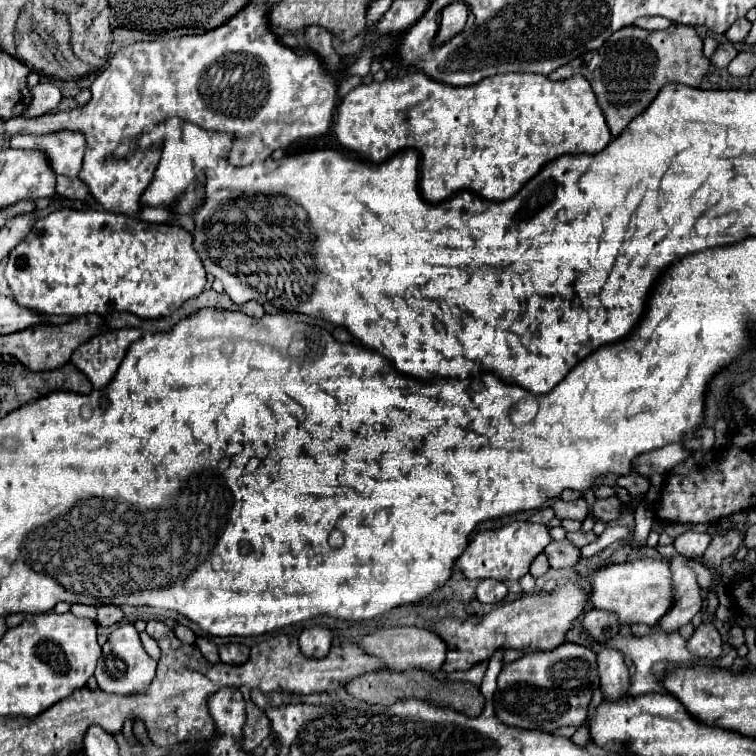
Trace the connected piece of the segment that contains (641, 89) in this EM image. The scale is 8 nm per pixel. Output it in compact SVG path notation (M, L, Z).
M625 26L611 34L611 38L599 48L591 50L569 64L549 74L551 80L563 80L581 74L589 80L597 102L605 114L611 136L617 138L627 124L639 116L659 94L665 84L685 84L699 88L703 74L709 70L709 62L703 60L701 38L691 26L671 26L667 30L649 32L637 26Z

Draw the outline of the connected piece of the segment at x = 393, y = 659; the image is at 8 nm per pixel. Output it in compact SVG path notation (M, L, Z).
M417 626L379 628L373 634L363 636L361 644L369 654L381 658L389 666L389 670L397 670L397 672L413 670L413 668L427 670L427 672L439 672L445 660L445 654L447 654L447 646L443 644L443 640L439 640L439 636L435 636L427 628L417 628Z

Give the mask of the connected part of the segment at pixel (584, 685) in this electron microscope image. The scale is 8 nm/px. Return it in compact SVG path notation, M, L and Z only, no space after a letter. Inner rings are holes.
M561 644L553 652L531 652L501 668L493 696L495 714L509 726L553 732L561 726L581 726L593 690L599 686L597 656L593 650L577 644Z

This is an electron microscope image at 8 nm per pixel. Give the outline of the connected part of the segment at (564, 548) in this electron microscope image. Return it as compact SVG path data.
M567 538L561 542L551 542L545 548L545 556L551 564L551 568L573 568L581 560L581 550L573 546Z

